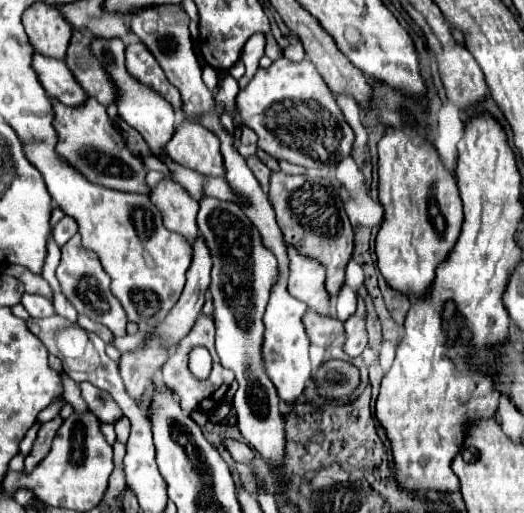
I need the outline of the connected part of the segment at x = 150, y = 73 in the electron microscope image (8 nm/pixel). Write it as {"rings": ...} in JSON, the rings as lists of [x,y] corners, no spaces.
{"rings":[[[130,43],[126,47],[126,69],[132,77],[142,81],[144,85],[150,85],[156,89],[164,99],[168,99],[176,111],[180,111],[180,93],[174,85],[168,83],[162,67],[154,59],[154,55],[148,51],[144,43]]]}

